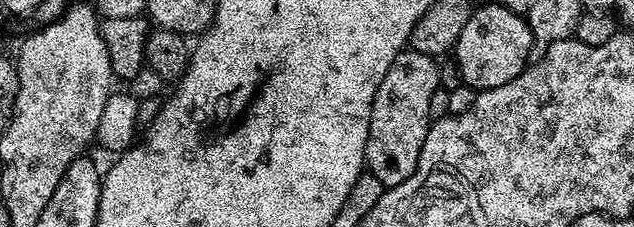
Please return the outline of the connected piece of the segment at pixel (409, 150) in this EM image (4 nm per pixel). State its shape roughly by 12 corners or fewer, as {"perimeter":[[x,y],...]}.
{"perimeter":[[400,52],[374,94],[364,162],[406,182],[434,116],[439,63]]}

